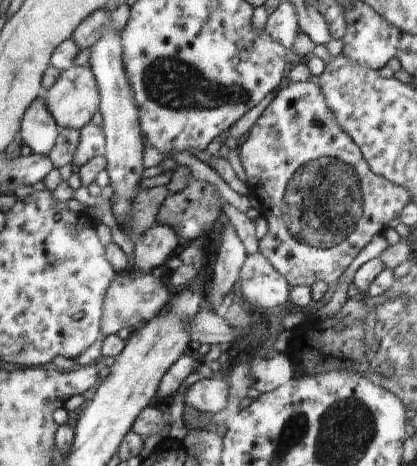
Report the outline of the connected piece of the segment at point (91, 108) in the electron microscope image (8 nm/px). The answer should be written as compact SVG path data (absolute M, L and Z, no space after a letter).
M76 66L63 71L57 82L46 93L46 101L50 105L52 115L56 117L61 128L81 131L91 124L94 115L101 111L102 93L100 83L91 66Z

